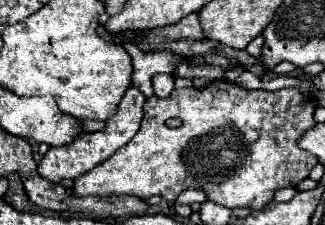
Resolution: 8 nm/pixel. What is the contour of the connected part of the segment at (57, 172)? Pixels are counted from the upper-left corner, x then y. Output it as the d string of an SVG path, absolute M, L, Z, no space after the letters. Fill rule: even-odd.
M129 89L123 95L121 103L117 105L115 115L105 121L105 127L101 131L97 131L97 133L81 133L79 137L75 137L67 145L51 147L45 153L45 157L41 159L41 163L39 163L39 169L37 169L39 175L53 181L53 183L59 183L61 179L75 179L75 177L79 177L79 173L87 173L95 165L109 159L119 147L127 145L133 139L133 135L139 131L139 123L141 123L141 117L143 117L143 103L145 103L143 93L139 89Z

